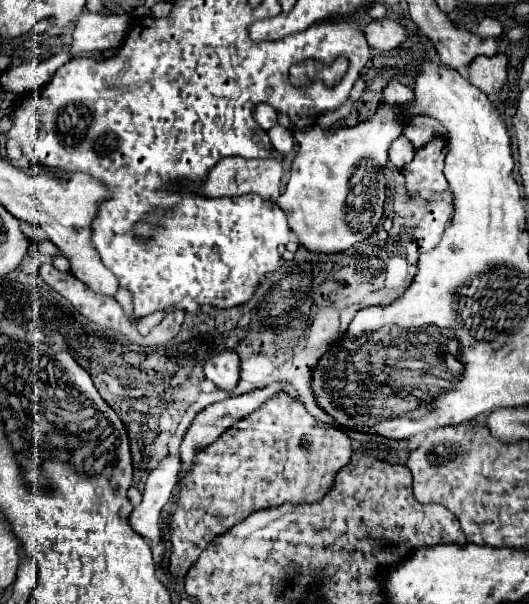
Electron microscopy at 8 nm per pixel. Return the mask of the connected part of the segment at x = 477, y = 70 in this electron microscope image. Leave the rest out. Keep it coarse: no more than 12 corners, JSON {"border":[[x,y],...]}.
{"border":[[504,53],[480,55],[468,65],[468,81],[488,97],[506,83]]}

